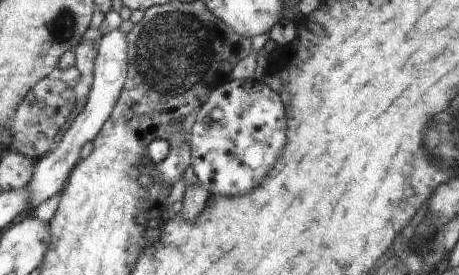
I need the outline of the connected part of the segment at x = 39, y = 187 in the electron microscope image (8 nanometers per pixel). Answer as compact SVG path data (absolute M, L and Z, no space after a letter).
M113 30L104 36L100 46L100 53L98 53L96 62L95 82L87 105L84 107L82 113L75 118L75 122L63 137L59 146L51 151L45 158L37 161L36 175L34 179L28 184L28 189L32 193L30 199L30 207L28 207L28 215L35 215L33 212L38 209L42 203L46 203L48 199L52 199L54 195L63 193L63 188L67 186L74 173L74 169L82 159L82 149L102 133L104 126L108 123L110 117L122 97L122 92L126 87L130 73L130 43L129 33L124 31Z

